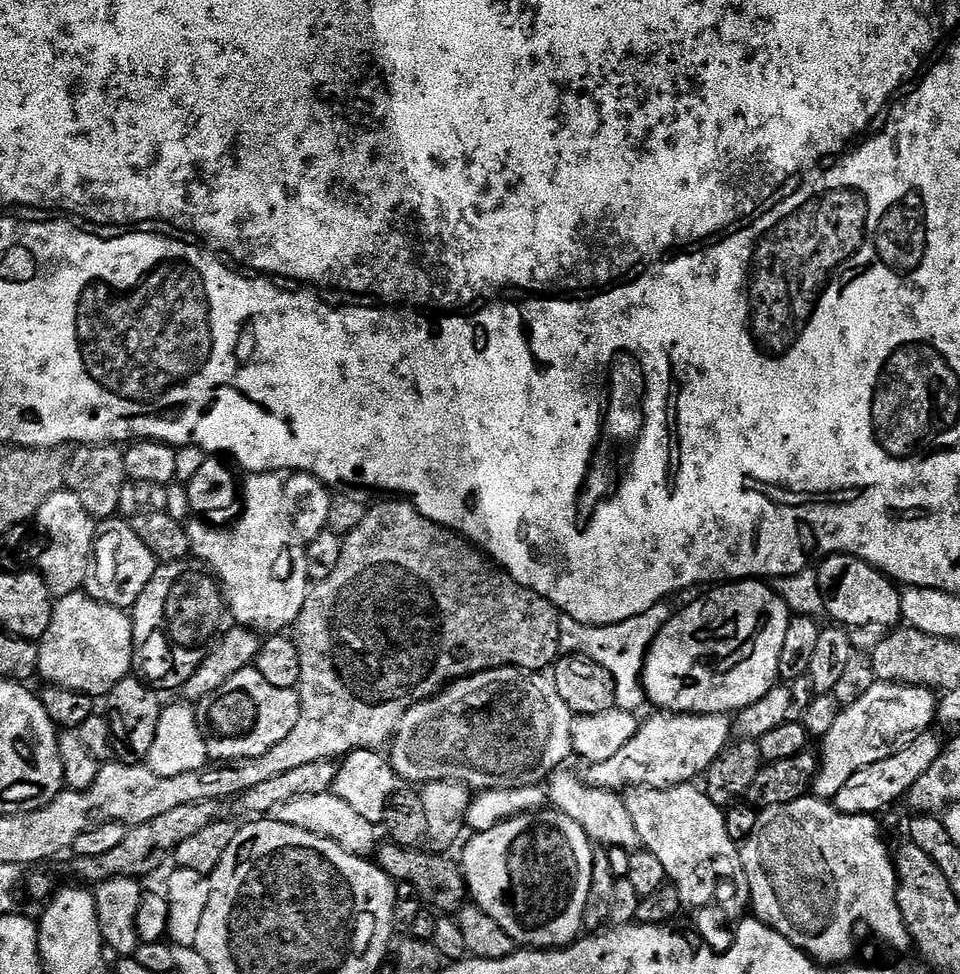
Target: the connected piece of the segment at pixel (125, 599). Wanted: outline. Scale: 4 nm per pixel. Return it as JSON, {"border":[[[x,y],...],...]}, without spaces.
{"border":[[[120,519],[99,521],[96,544],[92,547],[92,563],[86,581],[86,592],[103,604],[131,610],[136,607],[138,598],[142,590],[146,590],[150,578],[158,575],[158,561],[146,546],[146,542],[142,542],[142,538],[134,534],[131,523],[127,519]]]}

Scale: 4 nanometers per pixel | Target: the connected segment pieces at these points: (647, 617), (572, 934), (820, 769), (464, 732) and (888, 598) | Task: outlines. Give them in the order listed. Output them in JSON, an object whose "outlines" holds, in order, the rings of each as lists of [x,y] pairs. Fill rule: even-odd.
{"outlines":[[[[661,602],[648,608],[640,615],[634,618],[626,618],[617,624],[579,624],[577,620],[567,618],[561,619],[560,622],[560,647],[565,653],[579,654],[587,659],[598,662],[598,666],[602,666],[610,674],[610,678],[616,687],[616,708],[621,712],[639,713],[640,707],[645,707],[646,697],[644,695],[644,663],[648,657],[650,646],[654,642],[654,638],[658,638],[658,634],[664,629],[668,620],[672,617],[672,610],[669,610],[668,604]]],[[[555,810],[523,812],[495,824],[490,830],[475,833],[464,848],[462,871],[467,891],[477,905],[488,913],[517,945],[532,950],[560,950],[573,943],[583,929],[583,912],[589,890],[589,865],[584,862],[584,848],[571,844],[568,836],[584,836],[582,826]]],[[[883,682],[870,686],[870,690],[866,690],[858,702],[840,711],[834,726],[823,737],[824,749],[818,752],[812,792],[821,798],[833,798],[858,770],[890,758],[896,751],[910,746],[916,736],[933,727],[937,719],[937,701],[937,693],[930,688]]],[[[491,668],[485,672],[475,672],[473,676],[464,676],[461,680],[453,680],[451,684],[440,689],[429,700],[420,700],[400,720],[400,727],[391,741],[392,756],[390,763],[397,777],[401,781],[409,780],[409,785],[423,786],[435,780],[457,780],[468,785],[473,790],[487,790],[490,788],[525,788],[527,784],[539,785],[547,781],[548,777],[564,764],[568,759],[573,759],[572,726],[574,713],[562,702],[562,694],[558,694],[558,686],[551,675],[544,672],[527,672],[525,668]]],[[[833,554],[819,561],[818,575],[825,613],[829,617],[832,615],[837,625],[853,630],[867,625],[892,628],[901,623],[901,589],[872,564],[856,556]]]]}

